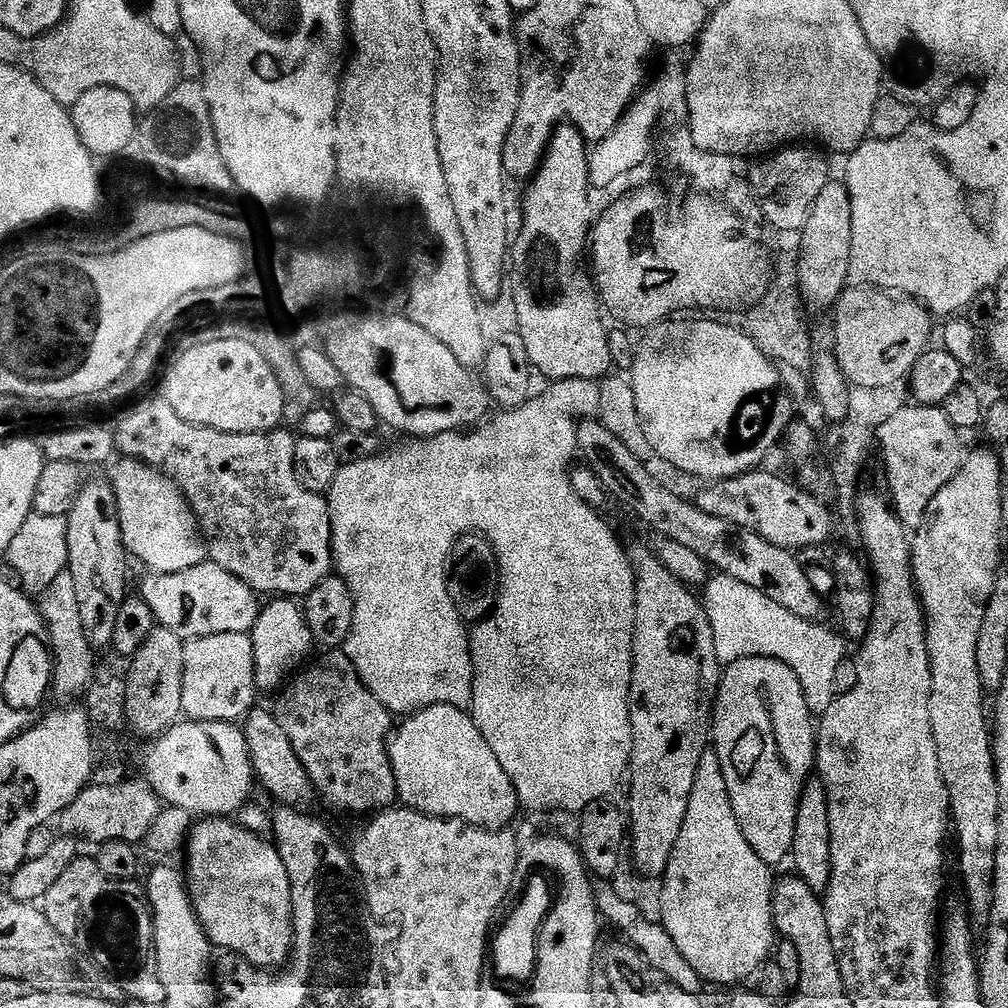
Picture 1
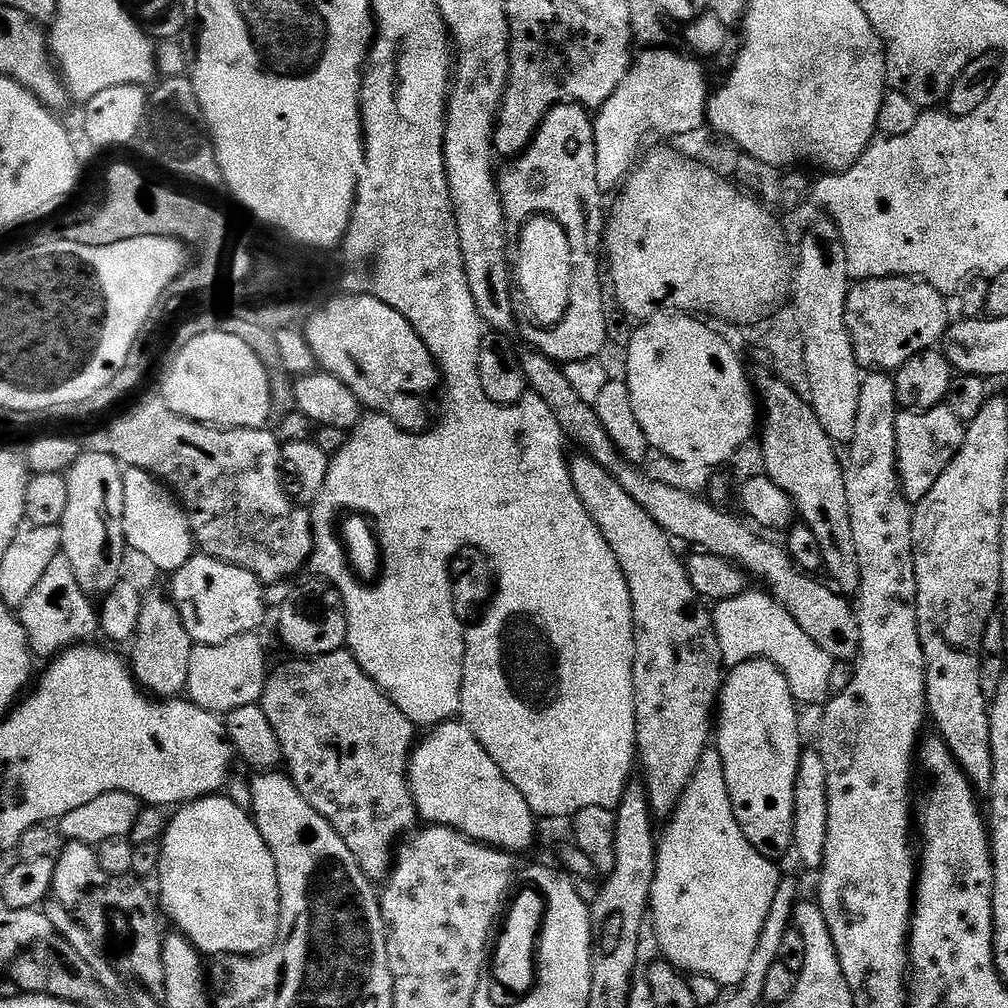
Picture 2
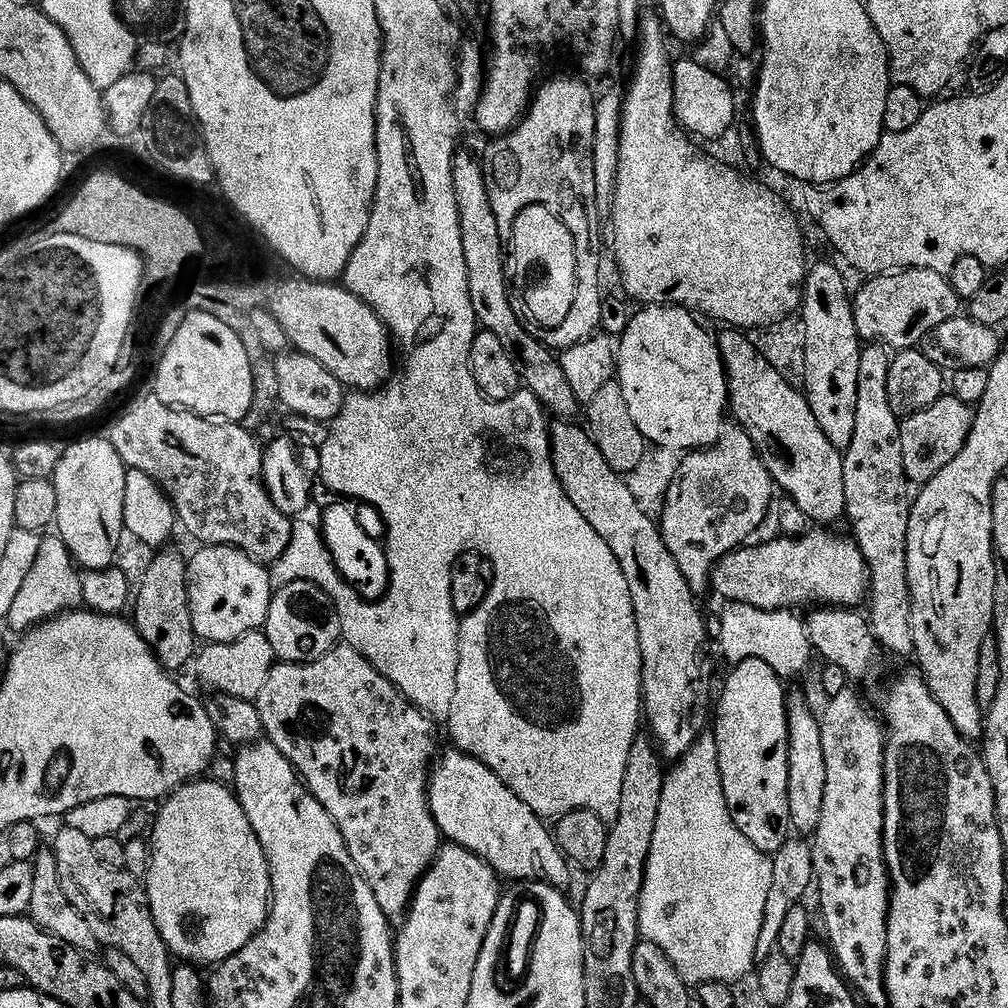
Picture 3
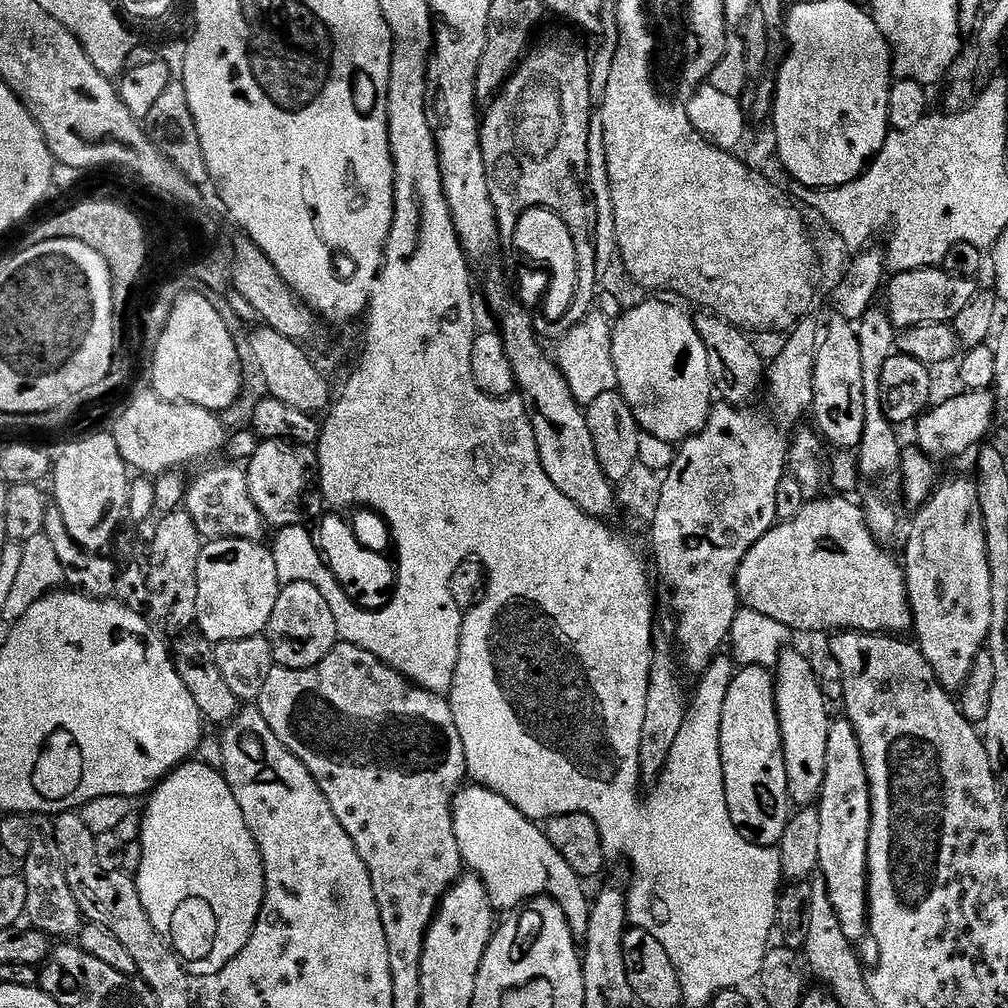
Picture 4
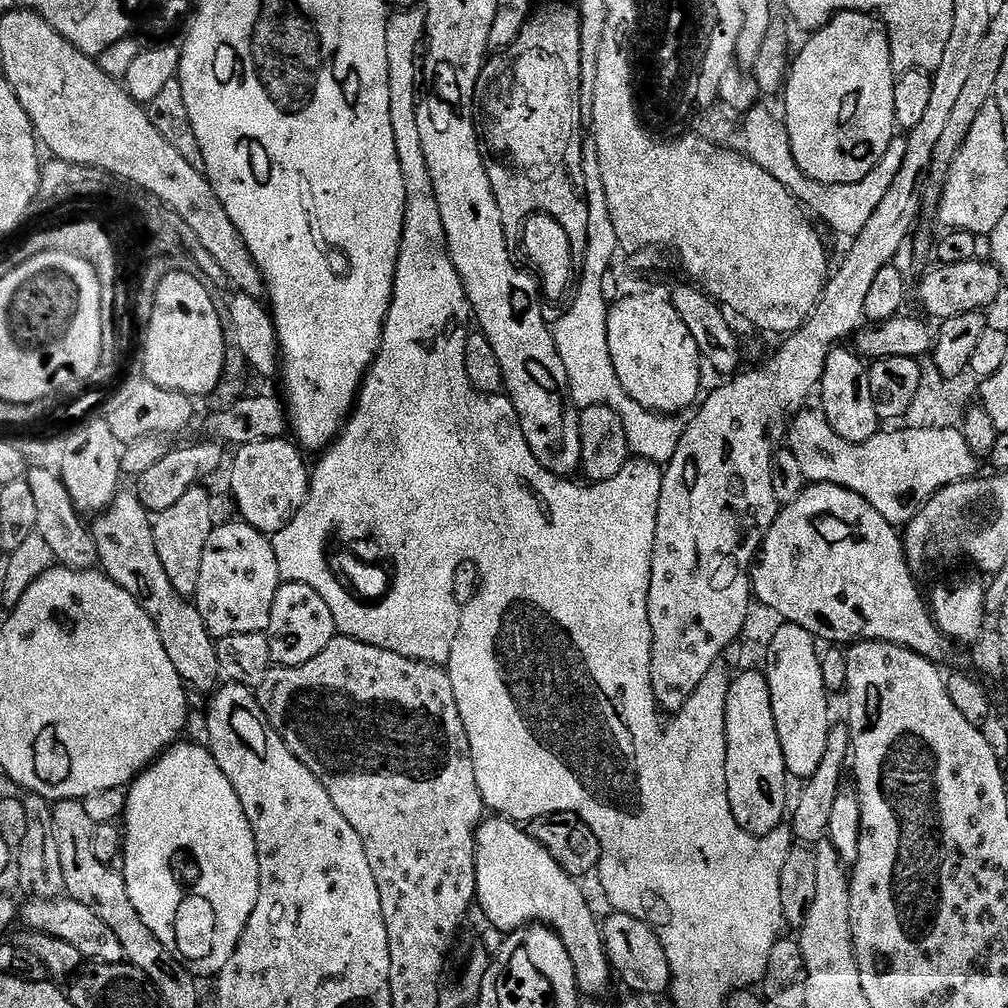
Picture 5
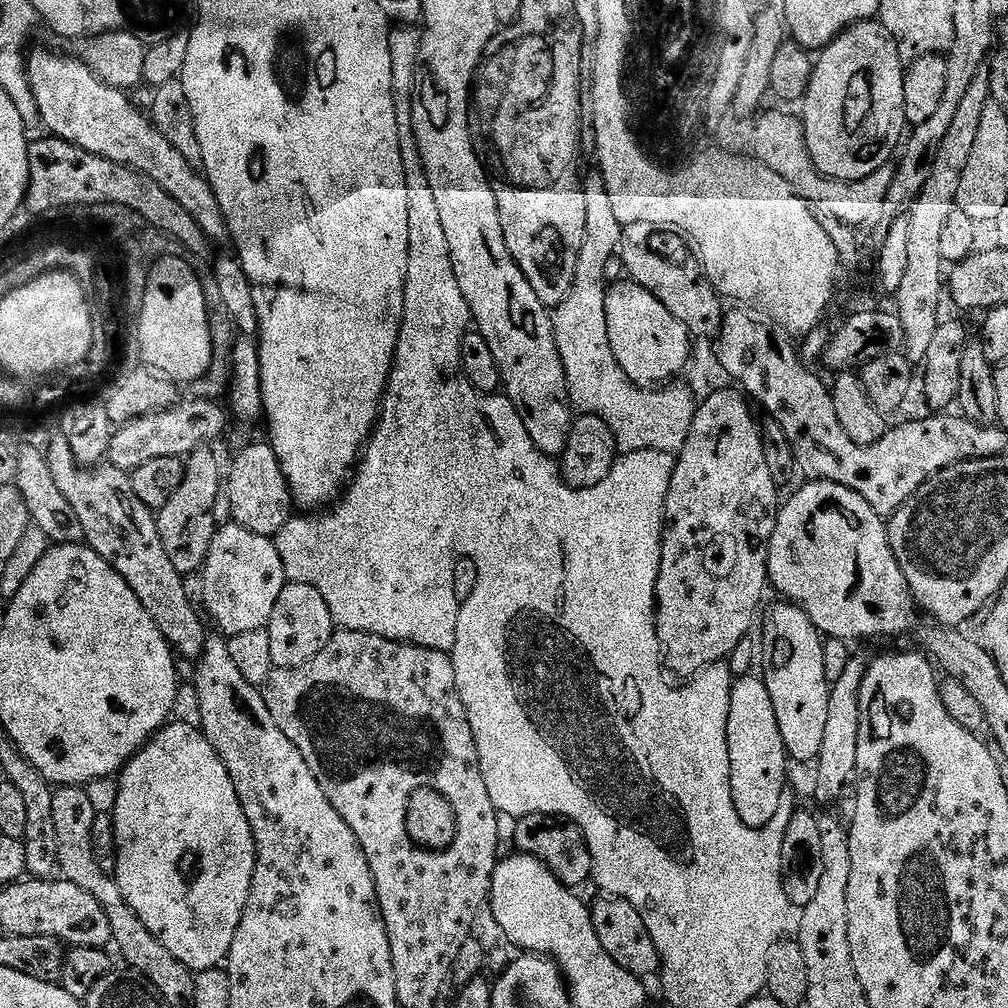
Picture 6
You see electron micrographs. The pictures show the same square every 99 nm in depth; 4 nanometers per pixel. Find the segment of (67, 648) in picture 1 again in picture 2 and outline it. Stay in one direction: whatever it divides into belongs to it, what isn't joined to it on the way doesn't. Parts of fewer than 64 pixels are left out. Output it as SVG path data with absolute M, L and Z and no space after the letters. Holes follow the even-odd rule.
M61 552L50 562L49 569L34 586L33 593L18 609L20 624L27 632L29 648L37 658L53 659L66 648L91 641L99 633L99 613L90 604L89 595L83 591L68 558Z

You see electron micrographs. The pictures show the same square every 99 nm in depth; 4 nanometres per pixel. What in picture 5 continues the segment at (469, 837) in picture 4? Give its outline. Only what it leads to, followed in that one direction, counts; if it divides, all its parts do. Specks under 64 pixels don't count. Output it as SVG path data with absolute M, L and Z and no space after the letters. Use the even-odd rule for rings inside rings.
M488 818L481 823L480 827L476 830L476 904L478 905L478 912L485 916L498 931L504 932L503 934L511 934L527 925L529 922L543 924L545 928L551 928L552 931L558 934L558 938L562 942L562 946L566 946L566 954L570 954L570 962L574 962L574 974L576 975L576 987L580 989L581 993L588 998L604 998L607 997L608 983L614 980L614 973L610 967L608 954L604 950L604 941L599 931L592 932L592 927L597 927L598 916L592 913L592 908L588 905L588 900L584 897L584 892L579 888L577 881L570 874L566 874L562 870L562 866L558 866L558 862L554 862L554 858L550 858L550 854L544 849L539 842L532 836L531 831L525 830L524 832L519 823L513 822L507 818Z

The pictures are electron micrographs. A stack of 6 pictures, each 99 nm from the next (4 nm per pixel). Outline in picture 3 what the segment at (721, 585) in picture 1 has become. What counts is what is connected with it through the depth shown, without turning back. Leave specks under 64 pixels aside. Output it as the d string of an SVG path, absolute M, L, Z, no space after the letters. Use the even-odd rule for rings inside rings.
M728 604L720 624L720 646L723 654L737 664L758 658L764 661L782 680L800 676L814 660L814 649L805 621L795 611L770 612L745 604Z

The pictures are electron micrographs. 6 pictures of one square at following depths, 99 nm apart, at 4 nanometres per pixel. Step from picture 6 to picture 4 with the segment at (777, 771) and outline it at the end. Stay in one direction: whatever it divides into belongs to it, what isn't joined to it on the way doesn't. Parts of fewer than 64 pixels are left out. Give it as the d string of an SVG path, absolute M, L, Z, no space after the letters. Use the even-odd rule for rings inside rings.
M750 665L741 667L740 673L733 675L728 682L726 690L726 706L722 706L722 738L720 739L720 749L722 750L722 778L726 786L726 806L730 806L730 818L734 822L734 826L739 828L751 844L757 844L763 848L776 848L779 845L782 834L788 825L790 815L790 801L788 798L788 787L786 786L786 762L784 761L784 747L782 746L782 738L780 737L780 723L778 722L778 714L776 713L776 682L773 673L767 667L758 665Z

